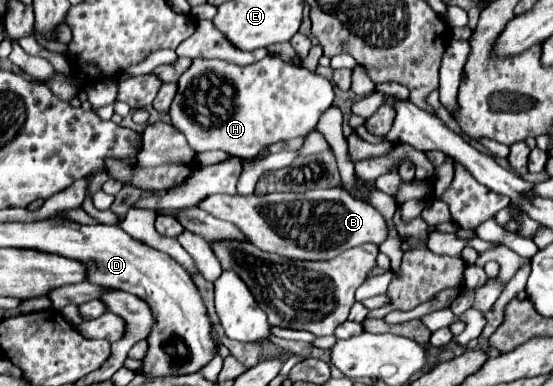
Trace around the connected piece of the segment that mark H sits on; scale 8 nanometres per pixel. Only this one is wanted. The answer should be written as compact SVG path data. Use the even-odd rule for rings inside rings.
M265 56L263 60L249 66L238 66L220 59L196 58L193 59L191 68L178 80L178 91L171 104L169 115L172 125L185 134L189 146L195 152L223 150L233 156L255 158L263 146L281 140L291 140L295 136L305 136L307 132L315 130L321 112L329 108L329 104L333 104L333 84L327 78L309 72L303 66L287 64L279 56ZM184 92L205 92L205 124L193 120L195 116L203 118L203 104L197 104L197 112L195 112L193 102L184 104ZM184 106L189 106L189 112L184 112Z

